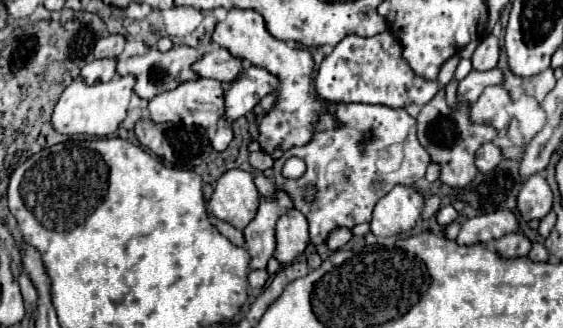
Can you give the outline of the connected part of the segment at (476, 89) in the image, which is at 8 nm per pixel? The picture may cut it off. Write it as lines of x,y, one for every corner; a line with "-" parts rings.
491,69
491,71
485,71
485,73
471,71
463,81
459,81
457,99
461,103
475,103
485,87
499,85
501,81
503,81
503,75
501,75
499,69

